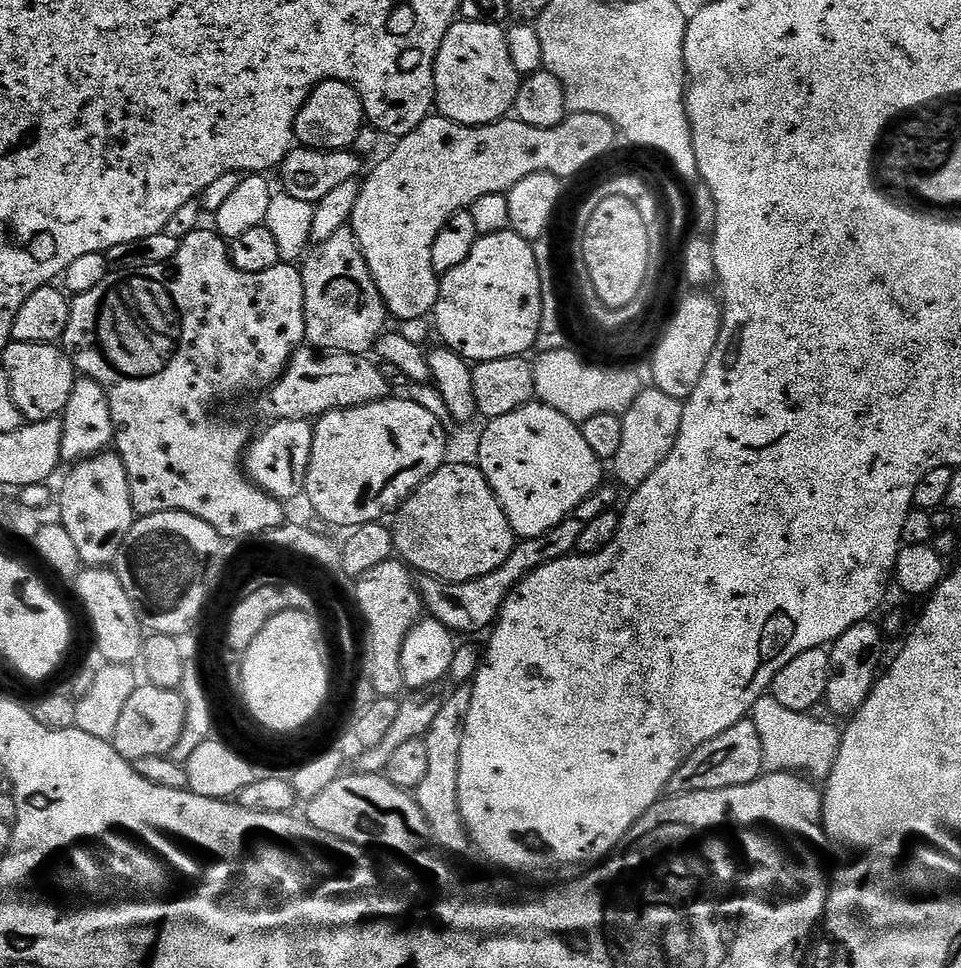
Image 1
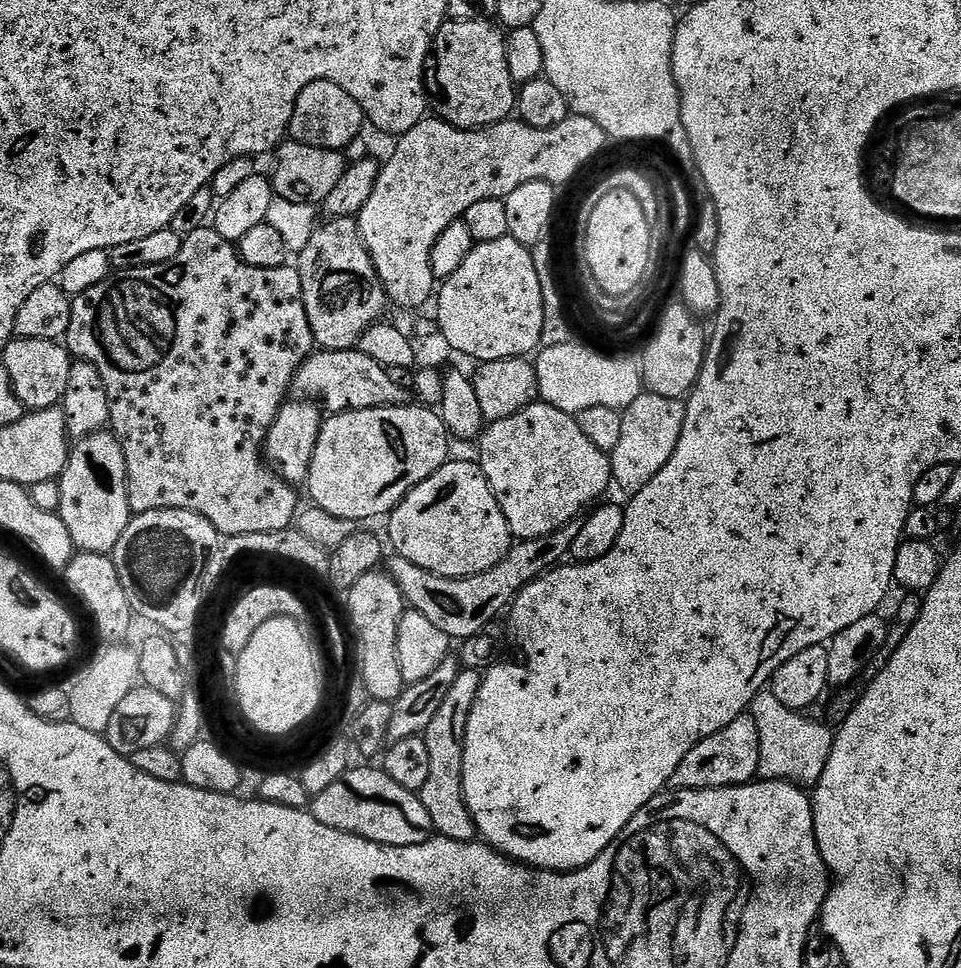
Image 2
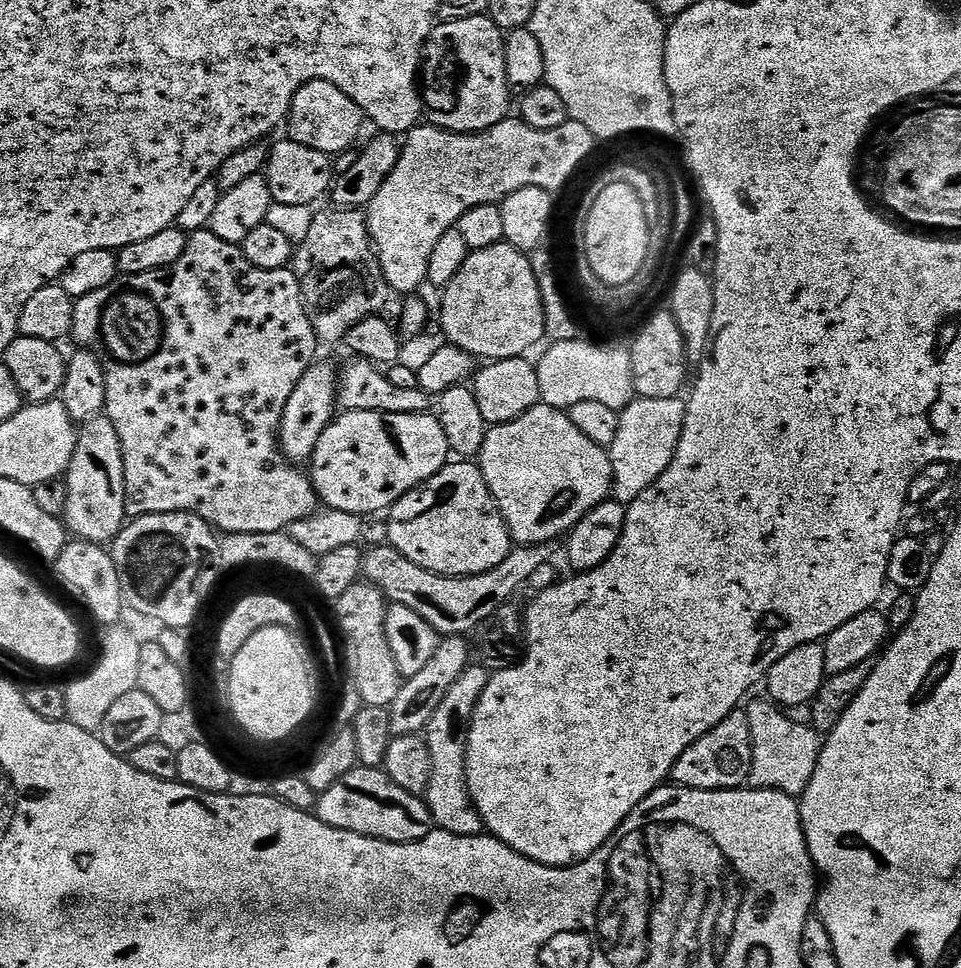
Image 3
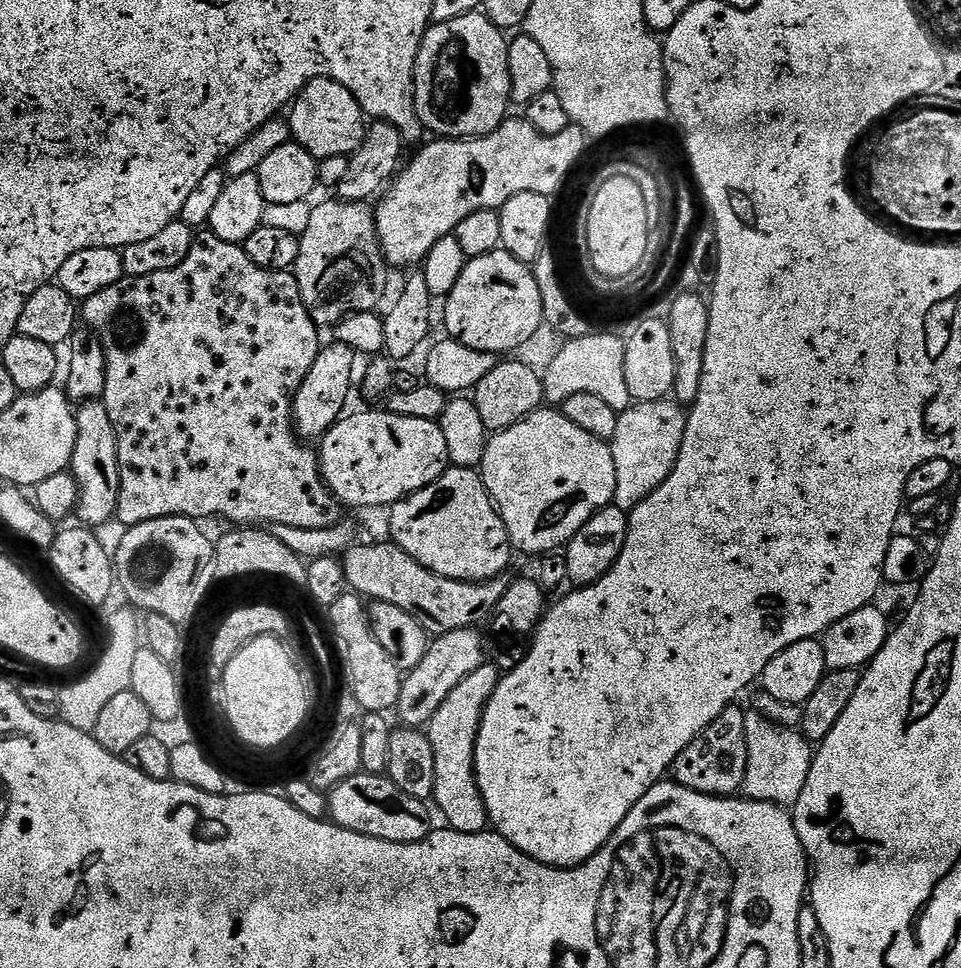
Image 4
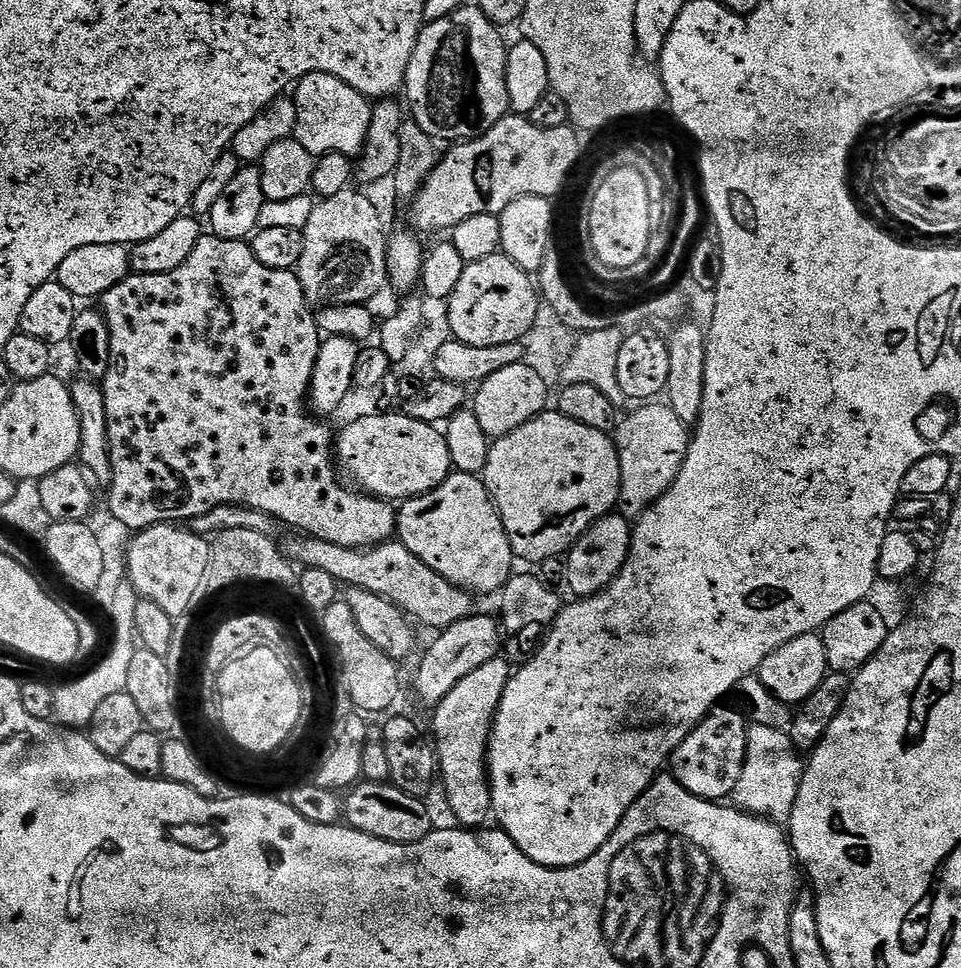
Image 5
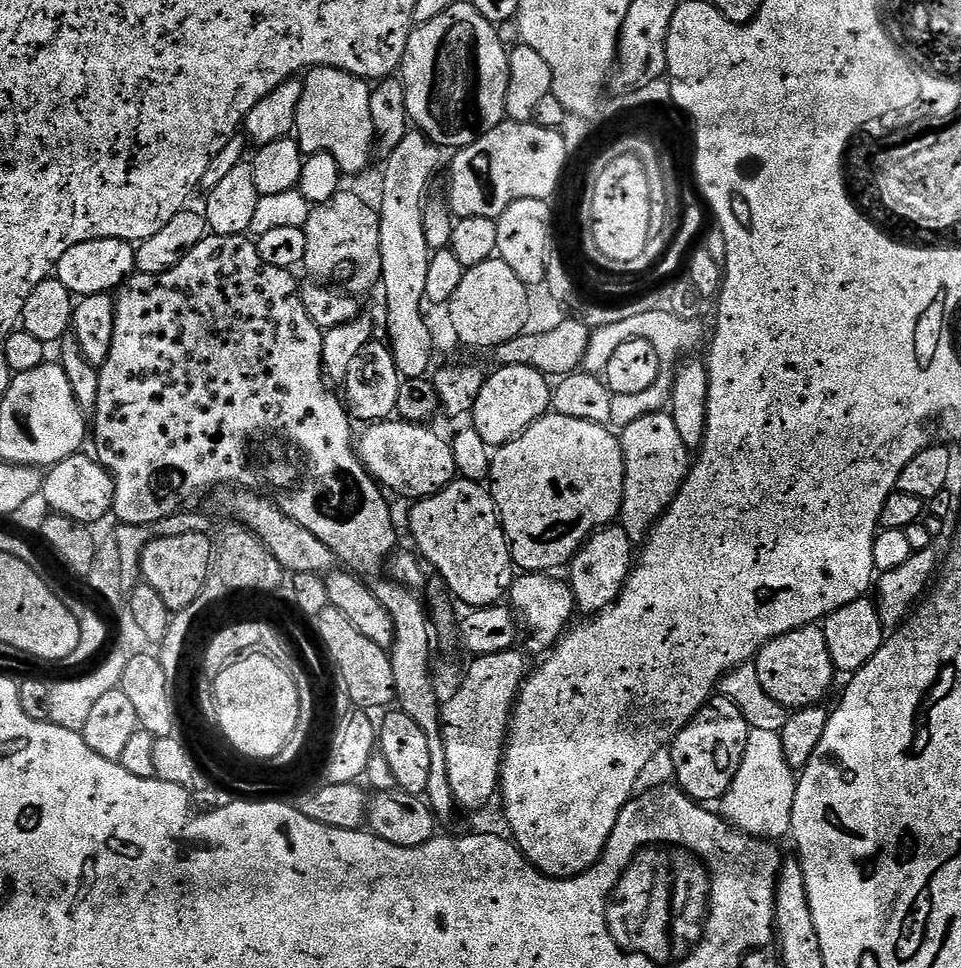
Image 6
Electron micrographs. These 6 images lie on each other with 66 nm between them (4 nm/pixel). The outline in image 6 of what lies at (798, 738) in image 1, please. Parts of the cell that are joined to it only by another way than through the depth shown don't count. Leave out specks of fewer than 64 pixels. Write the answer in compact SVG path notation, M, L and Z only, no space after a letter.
M749 729L746 750L734 782L720 799L721 816L753 838L779 840L791 833L797 777L784 757L779 732Z

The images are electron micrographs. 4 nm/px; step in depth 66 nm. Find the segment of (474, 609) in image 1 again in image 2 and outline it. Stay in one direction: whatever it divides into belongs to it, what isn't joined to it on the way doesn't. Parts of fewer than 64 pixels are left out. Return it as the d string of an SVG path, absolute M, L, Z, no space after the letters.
M571 520L563 524L557 532L542 538L526 538L516 540L512 548L490 570L477 576L466 578L442 578L438 574L430 574L430 570L422 570L422 566L414 566L414 562L406 562L406 558L392 554L387 557L386 571L392 580L402 590L405 605L424 615L433 626L438 626L442 634L453 641L462 642L471 636L478 636L485 631L500 616L500 611L507 609L530 582L539 576L544 576L553 568L563 565L569 559L574 538L578 535L580 520Z

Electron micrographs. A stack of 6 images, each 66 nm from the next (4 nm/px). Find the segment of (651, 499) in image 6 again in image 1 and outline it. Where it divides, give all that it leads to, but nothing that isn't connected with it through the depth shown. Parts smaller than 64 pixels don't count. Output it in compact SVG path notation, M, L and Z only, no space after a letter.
M654 386L645 388L638 398L634 398L622 416L622 447L610 462L610 472L616 475L617 485L625 484L628 490L635 490L662 466L662 462L666 462L666 458L670 458L678 430L682 430L683 413L681 401L670 398L670 394L662 394L662 390Z

